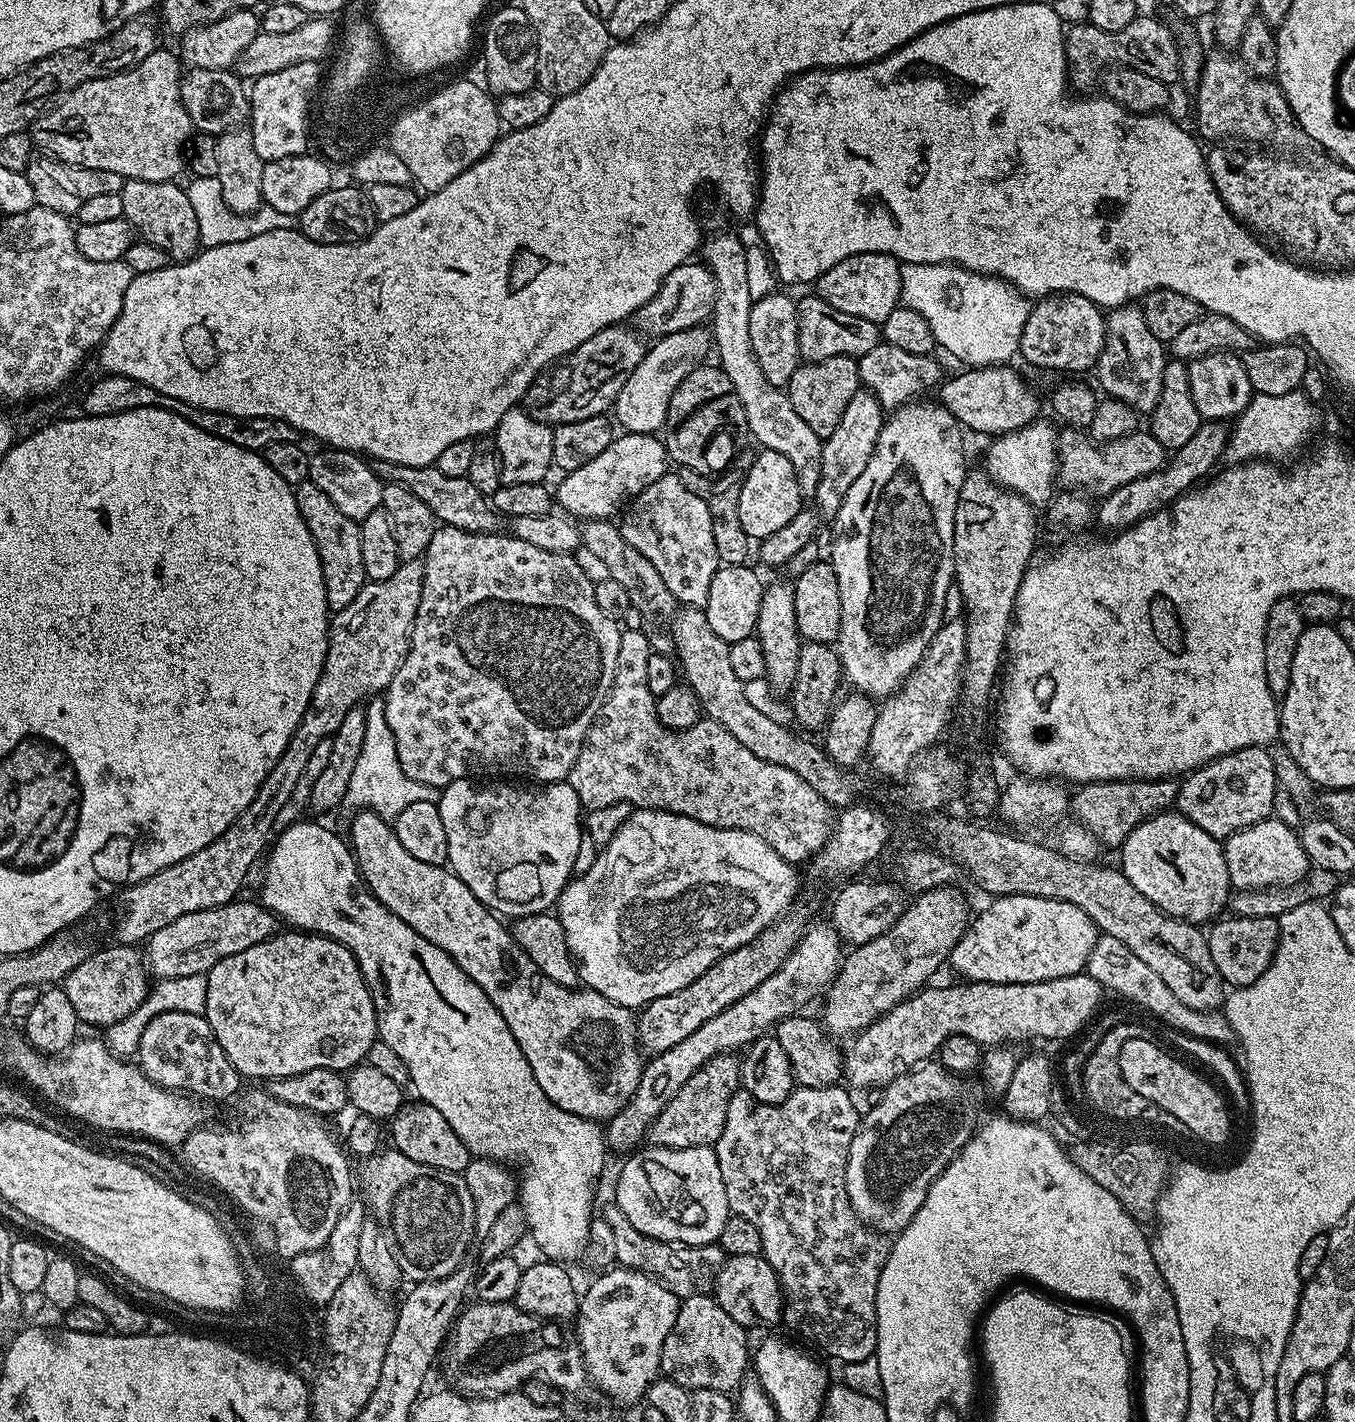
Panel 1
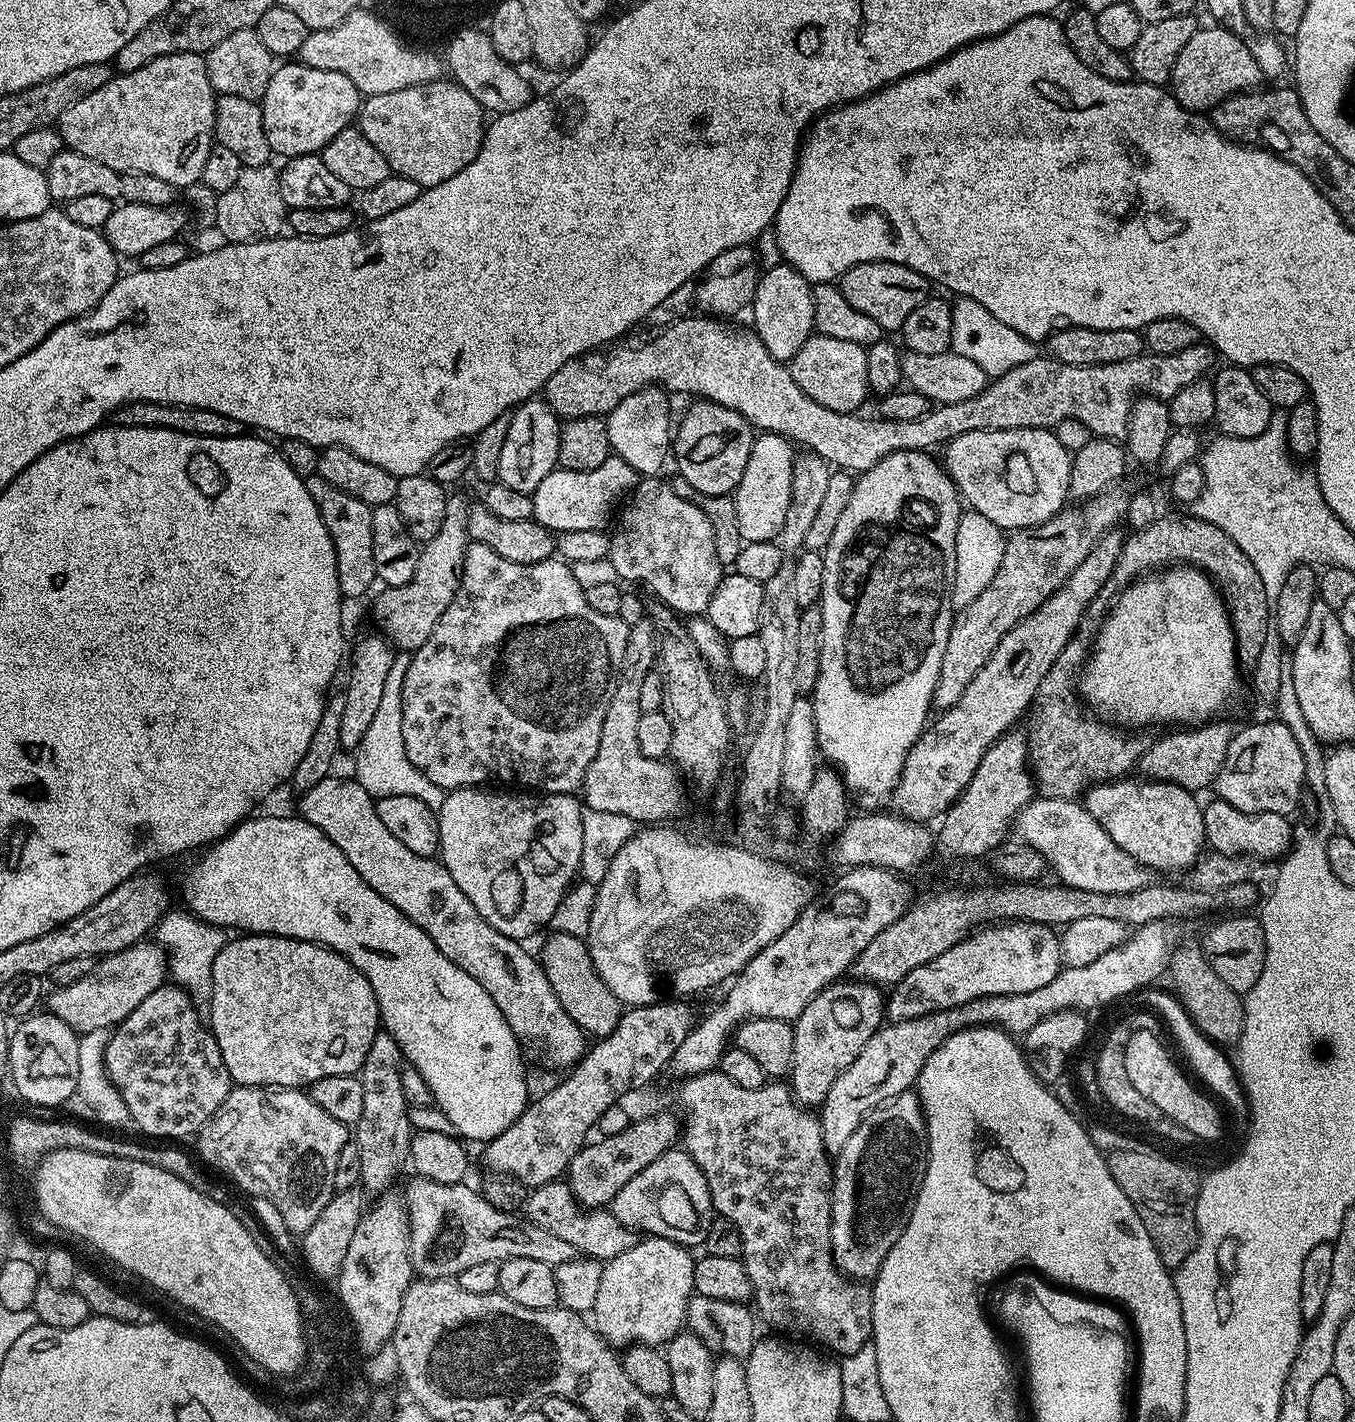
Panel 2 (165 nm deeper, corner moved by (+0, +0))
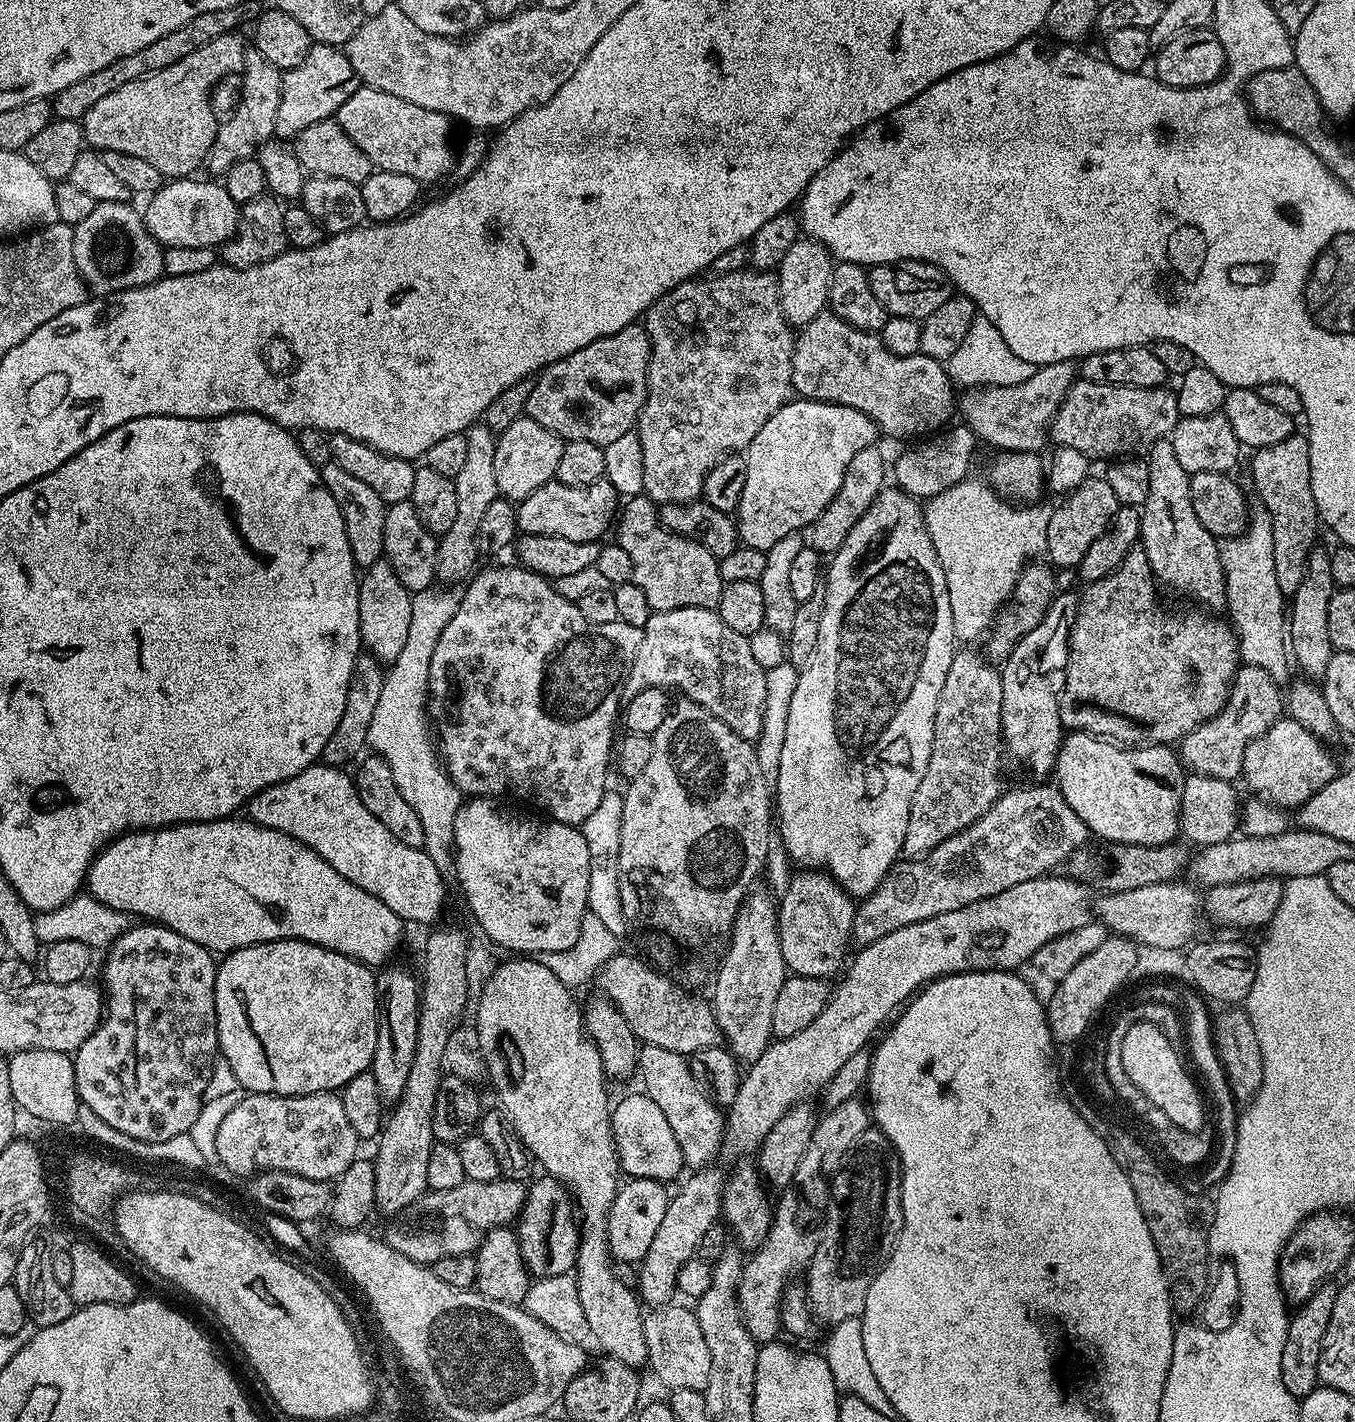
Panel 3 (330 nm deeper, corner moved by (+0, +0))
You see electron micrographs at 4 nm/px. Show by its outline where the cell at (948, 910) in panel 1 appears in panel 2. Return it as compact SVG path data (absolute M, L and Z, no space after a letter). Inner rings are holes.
M844 978L833 982L819 992L802 1010L802 1014L794 1021L792 1034L792 1070L790 1073L790 1091L797 1104L801 1106L819 1106L823 1104L830 1086L858 1058L862 1046L870 1042L870 1038L878 1031L886 1020L886 996L877 985L855 978Z

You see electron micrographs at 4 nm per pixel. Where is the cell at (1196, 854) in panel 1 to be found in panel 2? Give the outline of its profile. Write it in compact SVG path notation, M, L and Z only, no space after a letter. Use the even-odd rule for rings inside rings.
M1105 782L1089 787L1082 803L1089 812L1102 815L1102 823L1106 834L1136 860L1153 873L1178 872L1182 868L1189 869L1200 859L1206 848L1204 839L1204 809L1197 797L1177 784L1159 782L1140 782L1144 784L1124 784L1128 782Z

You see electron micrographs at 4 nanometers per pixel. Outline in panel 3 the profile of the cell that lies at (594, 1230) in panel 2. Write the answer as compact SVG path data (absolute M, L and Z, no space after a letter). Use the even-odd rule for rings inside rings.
M501 1178L494 1182L474 1182L465 1180L462 1186L454 1190L427 1191L424 1195L405 1206L404 1211L399 1213L396 1229L386 1236L386 1243L395 1252L400 1252L406 1258L425 1266L431 1266L438 1262L438 1258L446 1258L454 1254L467 1256L475 1253L485 1234L492 1228L508 1226L519 1217L524 1208L526 1184L524 1180L510 1180Z

